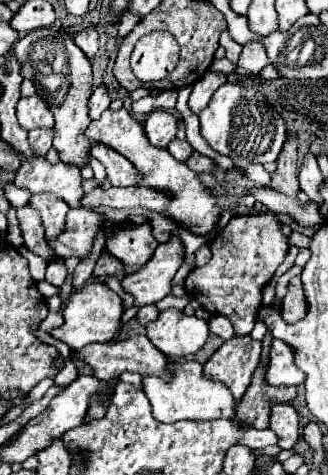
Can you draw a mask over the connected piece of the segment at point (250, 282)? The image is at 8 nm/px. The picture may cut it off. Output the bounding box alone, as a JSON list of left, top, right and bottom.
[185,213,287,335]

